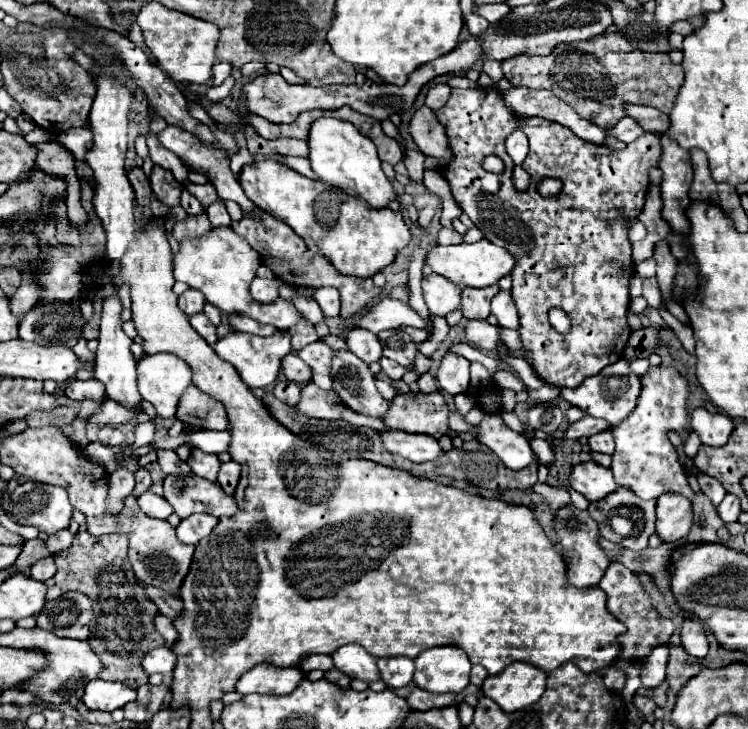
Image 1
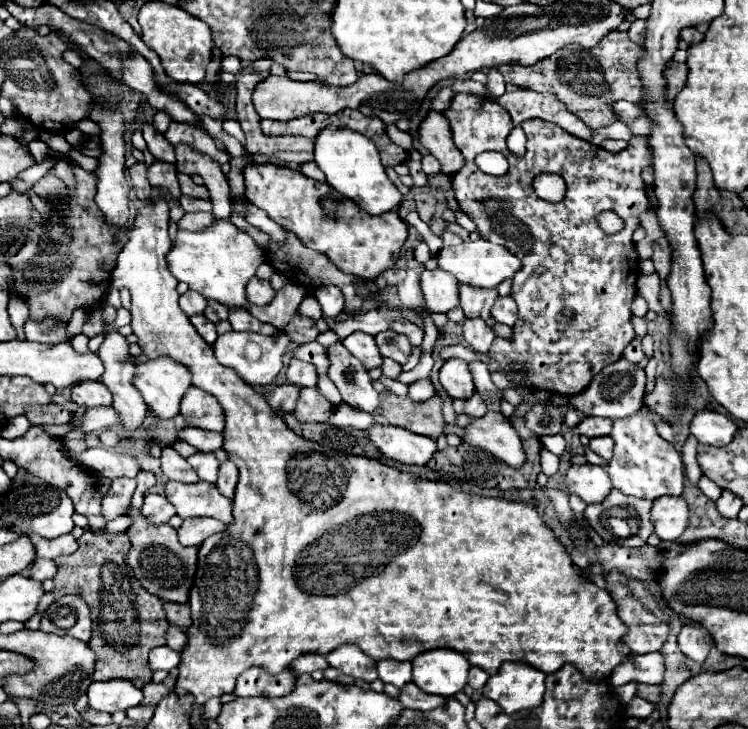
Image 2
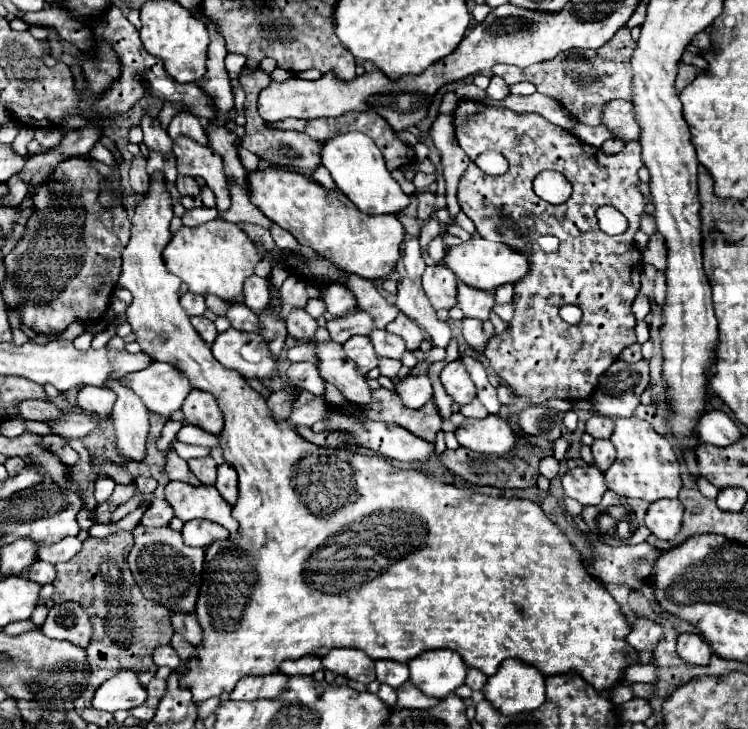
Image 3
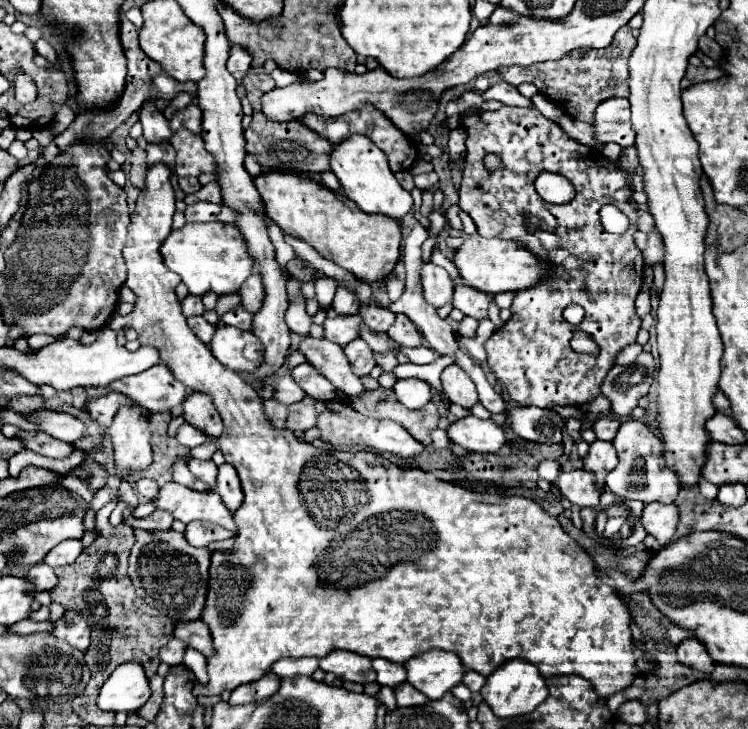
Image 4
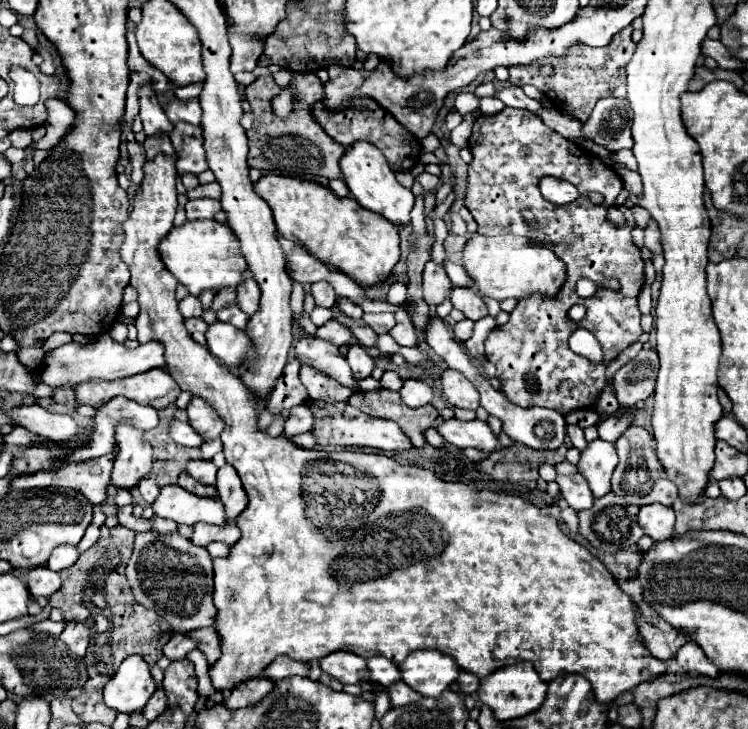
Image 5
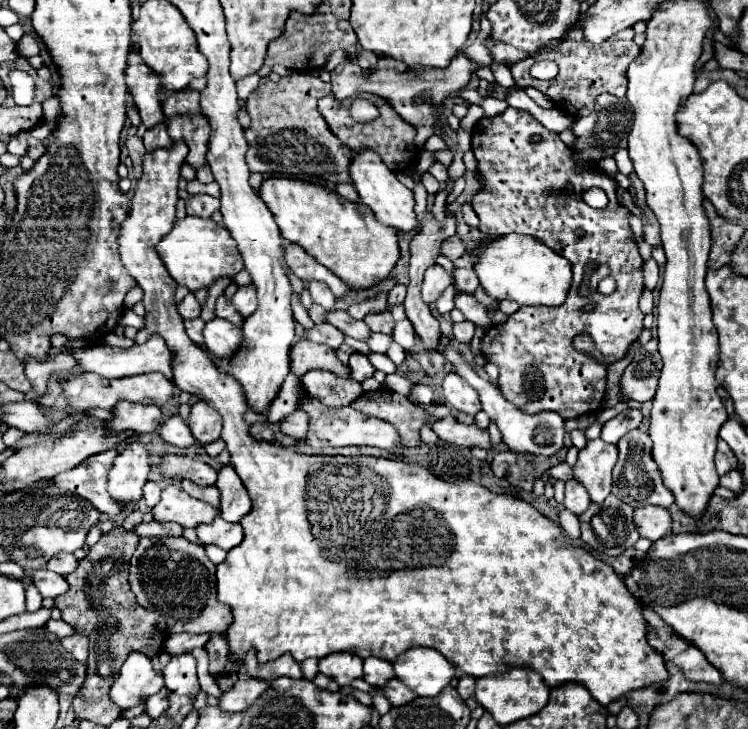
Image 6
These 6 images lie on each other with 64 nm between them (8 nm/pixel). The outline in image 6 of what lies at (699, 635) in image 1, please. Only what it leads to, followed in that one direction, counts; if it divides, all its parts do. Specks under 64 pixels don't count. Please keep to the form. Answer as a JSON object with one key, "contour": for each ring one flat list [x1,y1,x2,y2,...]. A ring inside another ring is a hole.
{"contour":[[692,644,682,654,676,654,674,662,676,662,676,666,682,668,682,672,688,680,694,680,694,682,704,680,704,682,712,682,712,684,722,682,720,672,716,668,712,668,712,664,708,664,708,660,704,660,704,654]]}

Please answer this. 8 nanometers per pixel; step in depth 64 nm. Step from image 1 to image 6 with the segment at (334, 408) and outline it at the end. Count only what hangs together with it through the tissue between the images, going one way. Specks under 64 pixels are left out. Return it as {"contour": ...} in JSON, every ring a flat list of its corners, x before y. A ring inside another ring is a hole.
{"contour":[[294,410,284,422,280,422,280,430,288,436,294,436,298,440,306,438,306,432,308,432,308,414,306,412,300,412,300,410]]}

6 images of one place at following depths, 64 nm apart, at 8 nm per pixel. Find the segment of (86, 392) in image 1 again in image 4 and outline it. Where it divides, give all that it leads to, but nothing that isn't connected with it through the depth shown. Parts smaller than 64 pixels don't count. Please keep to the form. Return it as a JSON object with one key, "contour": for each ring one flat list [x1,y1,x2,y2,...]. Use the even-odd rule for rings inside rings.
{"contour":[[108,392,104,396,96,396,96,400,86,398,84,406,88,408,90,416,96,422,100,422,102,430,106,430,112,424,112,418,114,418,118,406,122,406,122,404,130,404,130,400,126,396,122,396,122,394,118,394,118,392]]}

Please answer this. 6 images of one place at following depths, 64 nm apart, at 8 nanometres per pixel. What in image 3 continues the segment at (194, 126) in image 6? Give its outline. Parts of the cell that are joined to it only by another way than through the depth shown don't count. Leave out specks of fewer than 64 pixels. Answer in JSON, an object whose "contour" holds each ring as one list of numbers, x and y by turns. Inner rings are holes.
{"contour":[[186,136,174,140,174,154,178,174,193,178,202,176,206,180,206,186,216,196,216,210,220,214,226,212,230,208,230,194,220,156,216,156,216,152,196,144]]}

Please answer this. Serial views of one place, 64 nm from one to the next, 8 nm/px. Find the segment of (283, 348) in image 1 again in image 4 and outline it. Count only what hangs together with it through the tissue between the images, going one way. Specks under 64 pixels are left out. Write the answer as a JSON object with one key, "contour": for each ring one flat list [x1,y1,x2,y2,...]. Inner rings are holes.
{"contour":[[234,326,218,328,210,342,210,350,218,362,234,372,250,374,264,362,260,340,252,332,244,332]]}

